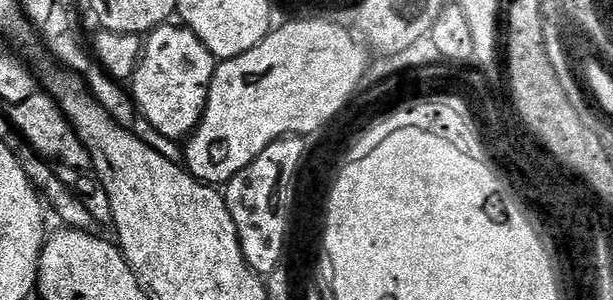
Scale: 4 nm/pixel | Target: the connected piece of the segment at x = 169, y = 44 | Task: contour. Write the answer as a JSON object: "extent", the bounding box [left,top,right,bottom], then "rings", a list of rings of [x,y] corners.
{"extent":[132,23,216,142],"rings":[[[181,23],[162,25],[145,38],[142,59],[132,78],[133,101],[141,116],[152,123],[160,135],[181,142],[193,134],[206,113],[215,68],[216,59],[191,29]]]}

